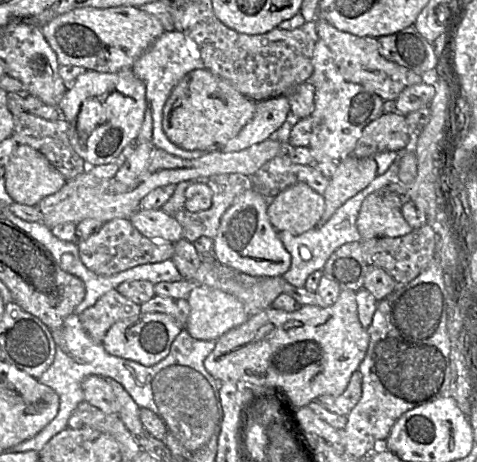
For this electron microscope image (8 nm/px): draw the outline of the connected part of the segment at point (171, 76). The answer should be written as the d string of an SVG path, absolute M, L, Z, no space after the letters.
M177 30L165 31L135 61L131 68L136 77L142 80L146 87L147 105L150 107L153 119L152 145L156 149L162 149L183 159L199 158L208 153L203 150L189 151L176 146L167 138L162 128L162 111L173 88L188 72L204 68L204 63L196 45Z

